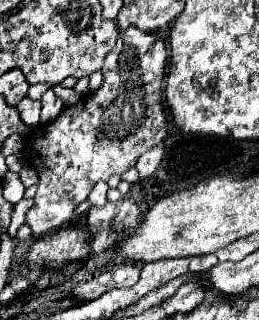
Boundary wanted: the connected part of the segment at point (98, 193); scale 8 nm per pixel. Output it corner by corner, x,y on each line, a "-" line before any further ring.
97,183
89,195
89,203
95,205
95,207
103,207
107,203
107,191
109,191
109,185
107,183

